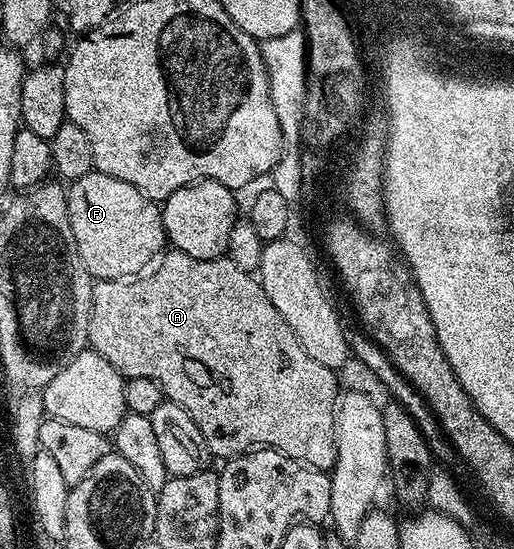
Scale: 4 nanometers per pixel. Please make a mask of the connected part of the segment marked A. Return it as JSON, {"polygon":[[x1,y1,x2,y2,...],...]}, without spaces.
{"polygon":[[171,249,161,255,160,261,153,269,141,276,135,276,129,280,104,278,95,281,92,308,90,309,88,346,100,356,104,356,104,360,108,360,108,364,112,364,112,368,116,368,116,372,120,372,123,379,152,380,162,389,163,395,169,401,180,404,180,408,184,408,184,412,188,412,188,416,192,416,192,420,196,420,196,428,200,428,207,451,213,457,215,454,216,457,222,458,221,460,229,460,236,457,237,454,245,454,248,450,269,448,279,450,284,456,297,462,303,462,305,466,327,472,333,471,336,460,334,415,340,397,339,375,324,364,312,360,312,356,308,356,308,352,304,352,304,348,300,344,300,340,296,340,292,328,288,328,288,324,284,324,284,316,280,316,280,312,276,312,276,304,272,304,272,300,268,300,268,292,264,292,261,281,251,271,237,266,229,256,200,260,179,250]]}

